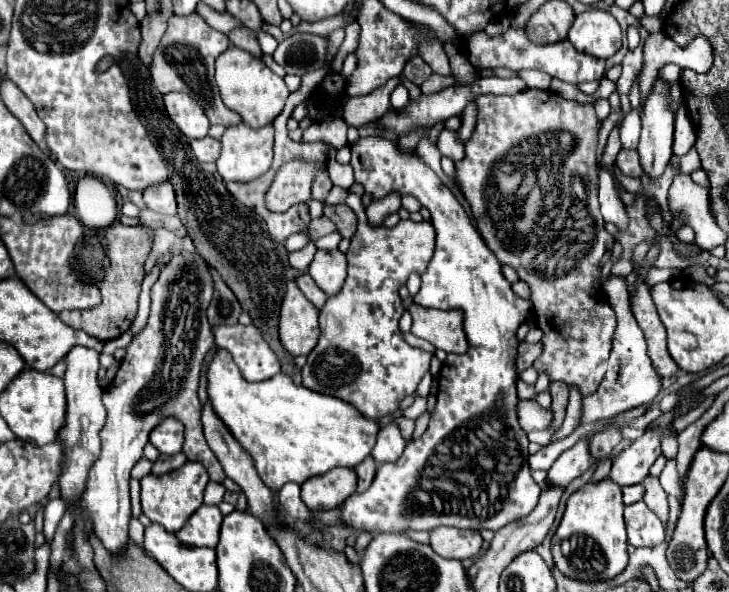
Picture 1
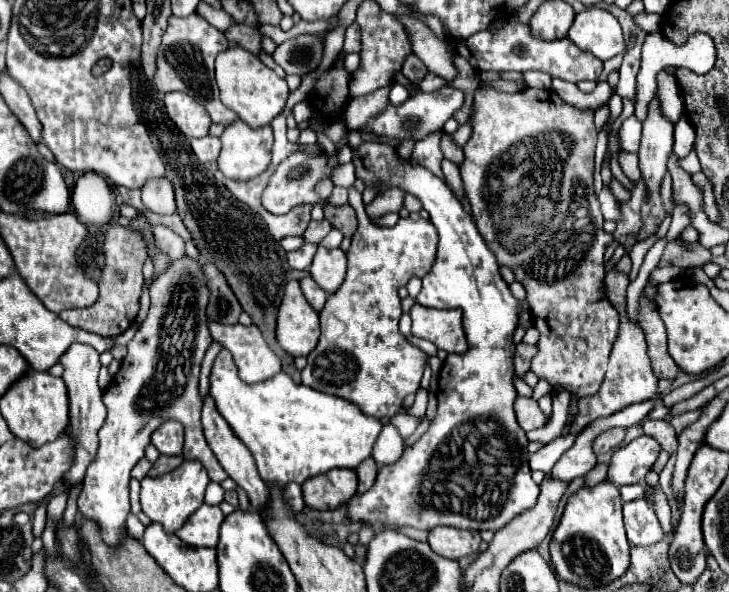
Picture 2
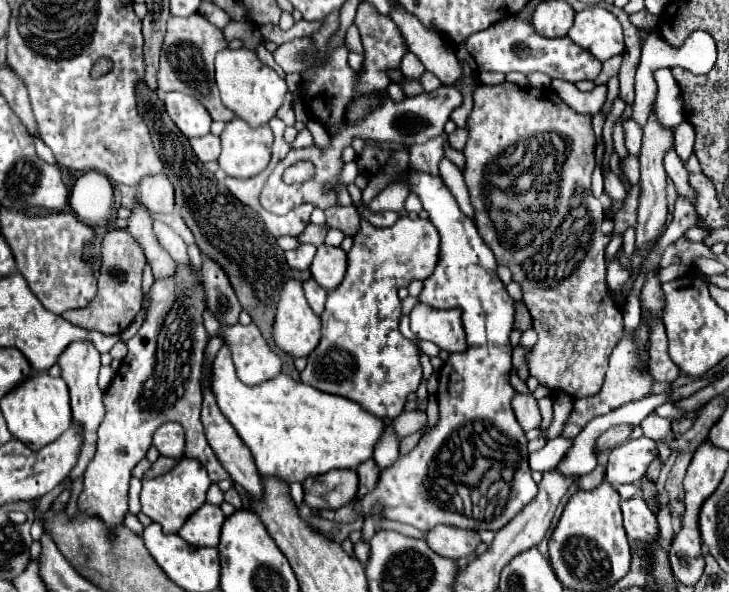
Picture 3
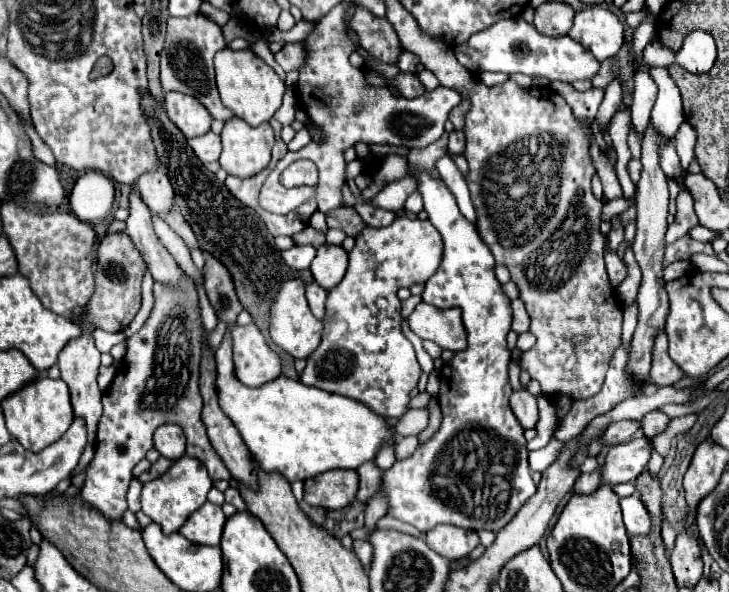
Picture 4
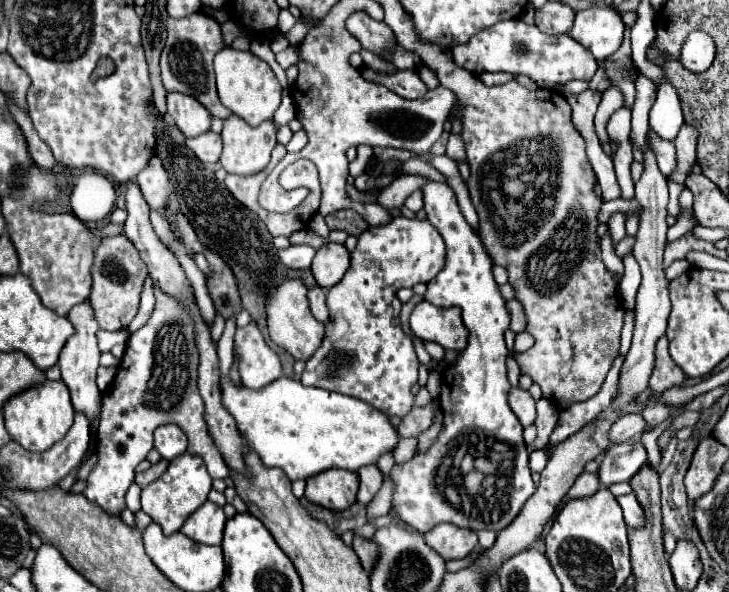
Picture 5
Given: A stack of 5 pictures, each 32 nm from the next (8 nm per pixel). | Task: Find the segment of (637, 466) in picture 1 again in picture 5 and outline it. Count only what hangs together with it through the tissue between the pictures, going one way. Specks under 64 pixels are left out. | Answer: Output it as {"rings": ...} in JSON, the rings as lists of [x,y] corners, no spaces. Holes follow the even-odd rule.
{"rings":[[[624,442],[610,446],[598,468],[600,486],[606,488],[616,482],[628,482],[646,464],[646,460],[648,456],[642,442]]]}

